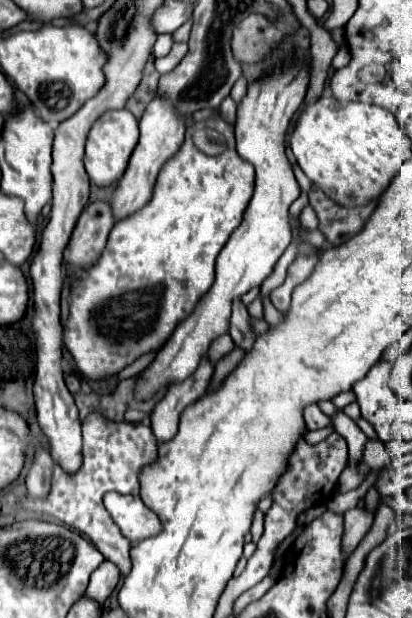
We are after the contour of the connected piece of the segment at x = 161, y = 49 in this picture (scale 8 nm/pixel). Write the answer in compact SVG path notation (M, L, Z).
M159 35L157 43L155 43L155 49L153 49L155 57L165 57L171 51L171 45L173 45L171 35Z

